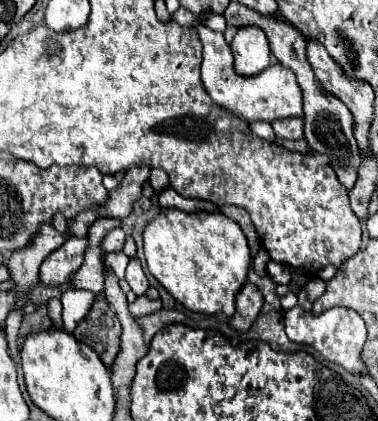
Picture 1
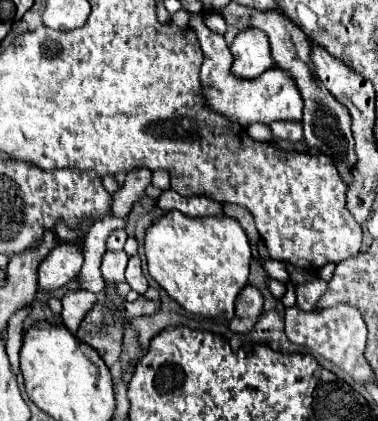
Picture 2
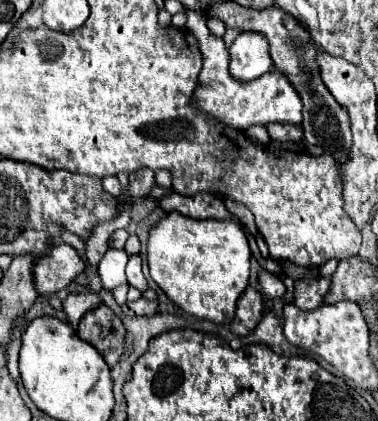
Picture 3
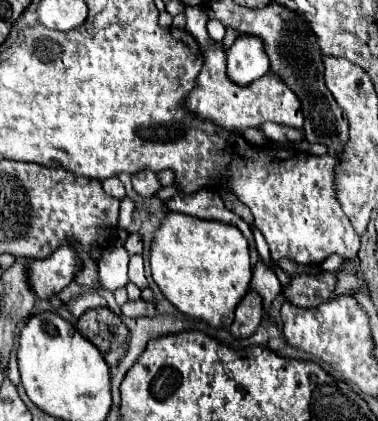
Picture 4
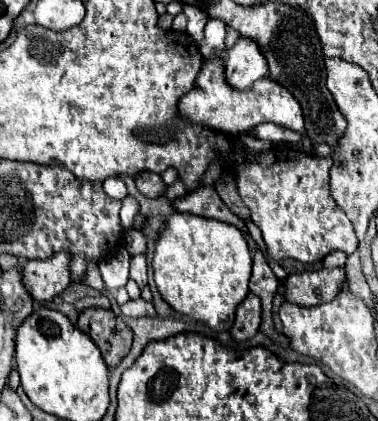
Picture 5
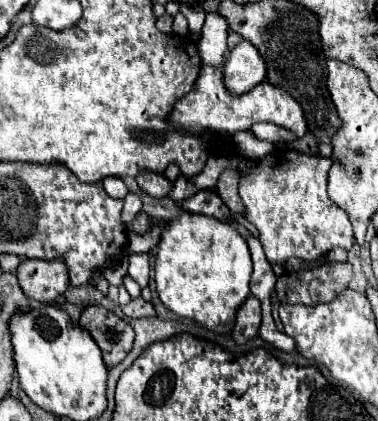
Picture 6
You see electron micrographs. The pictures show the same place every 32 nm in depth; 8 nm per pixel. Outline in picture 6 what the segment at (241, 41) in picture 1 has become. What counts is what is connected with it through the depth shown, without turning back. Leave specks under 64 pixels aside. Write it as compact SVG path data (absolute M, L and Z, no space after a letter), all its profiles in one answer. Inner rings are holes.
M242 40L230 54L224 64L224 86L228 92L240 96L242 92L252 90L266 78L266 64L258 56L256 48Z

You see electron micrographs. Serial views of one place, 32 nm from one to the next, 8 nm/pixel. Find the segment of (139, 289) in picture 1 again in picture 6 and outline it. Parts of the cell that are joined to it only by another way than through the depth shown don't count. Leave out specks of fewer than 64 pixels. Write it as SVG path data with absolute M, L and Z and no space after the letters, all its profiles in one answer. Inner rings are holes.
M130 254L128 258L128 274L140 284L140 288L148 286L150 280L150 254Z

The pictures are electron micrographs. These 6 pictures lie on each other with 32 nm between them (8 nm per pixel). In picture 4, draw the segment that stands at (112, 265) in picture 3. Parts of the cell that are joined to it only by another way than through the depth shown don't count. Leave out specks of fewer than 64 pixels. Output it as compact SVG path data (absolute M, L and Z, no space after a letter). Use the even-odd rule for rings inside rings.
M114 248L112 252L104 252L104 256L98 260L102 288L114 292L120 286L128 284L128 258L130 256L124 248Z

